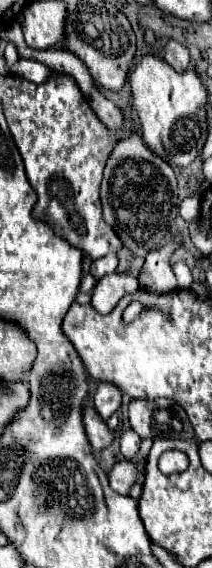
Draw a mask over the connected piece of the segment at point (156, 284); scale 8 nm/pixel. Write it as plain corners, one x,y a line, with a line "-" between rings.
174,235
160,251
150,253
144,263
144,271
140,273
140,289
154,293
168,293
176,289
176,277
170,269
170,255
174,249
182,245
182,235

